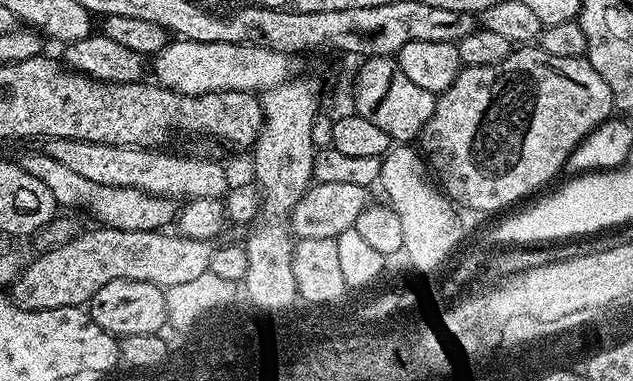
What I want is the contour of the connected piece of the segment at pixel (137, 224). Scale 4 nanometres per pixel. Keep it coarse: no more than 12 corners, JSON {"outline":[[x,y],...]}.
{"outline":[[46,151],[18,164],[54,195],[109,229],[160,231],[173,198],[90,183]]}

